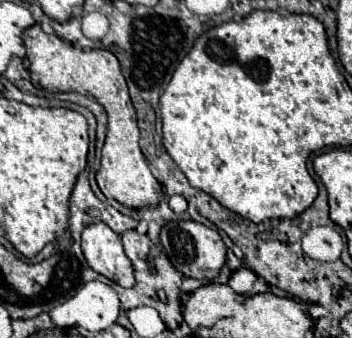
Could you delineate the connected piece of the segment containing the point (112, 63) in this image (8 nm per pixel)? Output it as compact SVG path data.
M33 24L25 30L25 50L31 62L31 82L41 86L49 92L79 92L93 96L109 116L107 138L101 150L101 166L99 166L99 180L103 180L111 198L119 204L129 208L147 208L155 206L161 196L163 188L151 174L141 148L139 148L139 128L135 118L135 108L129 98L129 90L125 78L121 74L117 58L109 50L77 50L65 40L55 34L45 34L39 24Z

